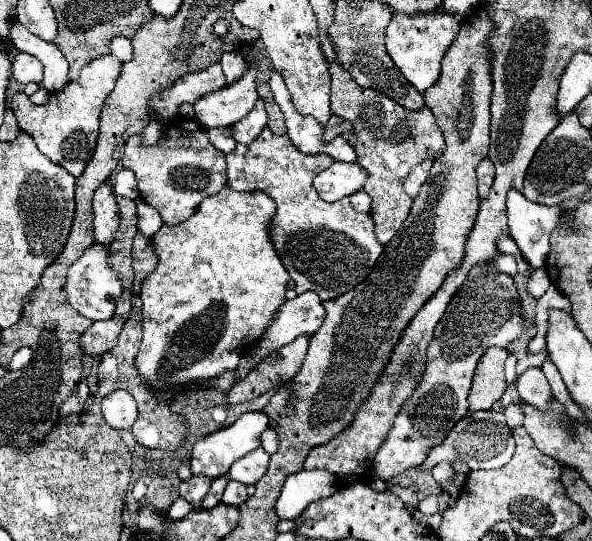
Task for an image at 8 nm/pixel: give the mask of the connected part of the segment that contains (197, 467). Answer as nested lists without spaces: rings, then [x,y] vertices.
[[[247,411],[231,427],[225,427],[225,429],[219,429],[215,433],[211,433],[211,435],[201,437],[193,445],[193,451],[191,451],[189,467],[191,467],[193,475],[207,475],[207,477],[215,479],[215,477],[221,477],[221,475],[229,473],[231,465],[237,459],[241,459],[247,453],[261,447],[261,433],[267,427],[269,427],[269,415],[265,415],[265,411]]]

